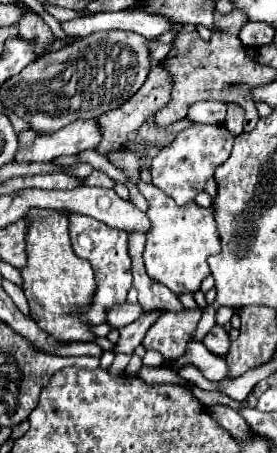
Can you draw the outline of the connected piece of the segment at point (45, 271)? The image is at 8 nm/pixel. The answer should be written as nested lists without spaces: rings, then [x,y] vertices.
[[[31,210],[31,226],[27,234],[27,268],[21,270],[23,274],[23,292],[29,300],[31,318],[43,328],[47,334],[71,342],[93,342],[93,334],[89,326],[85,326],[77,312],[79,306],[91,302],[91,292],[95,292],[95,278],[93,268],[87,260],[81,260],[73,254],[71,240],[69,240],[69,220],[67,212],[55,210]]]

